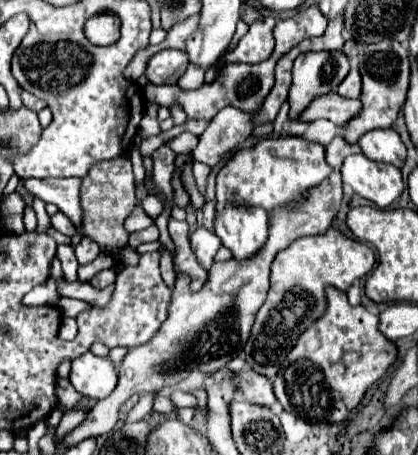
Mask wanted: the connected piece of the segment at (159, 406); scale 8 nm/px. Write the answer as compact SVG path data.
M161 392L157 394L157 400L155 400L153 408L155 408L155 412L161 412L161 414L171 414L171 412L177 410L175 404L173 404L165 394L161 394Z

